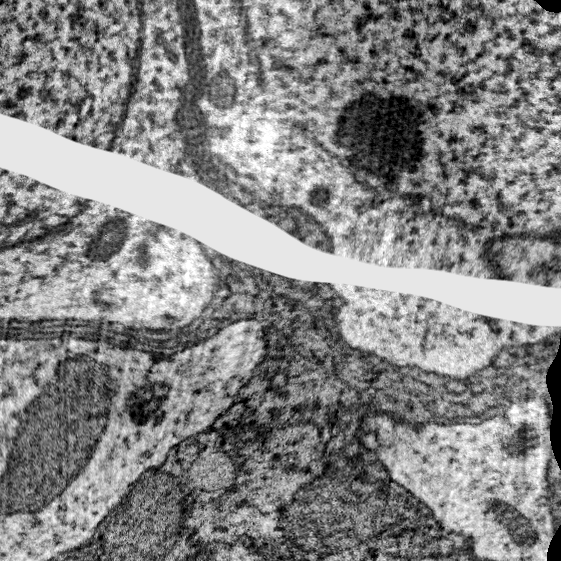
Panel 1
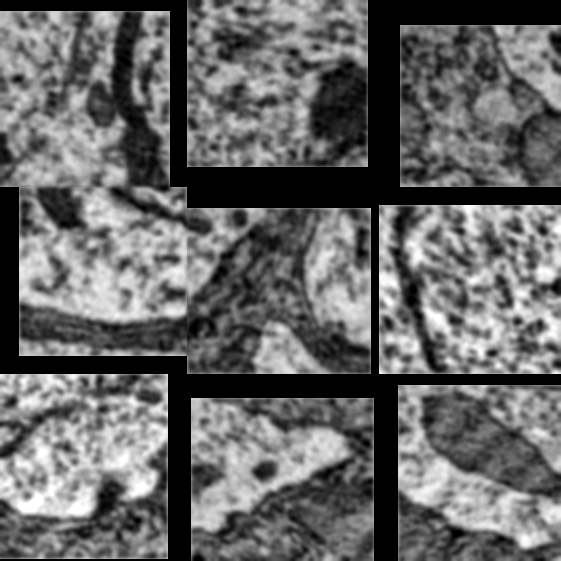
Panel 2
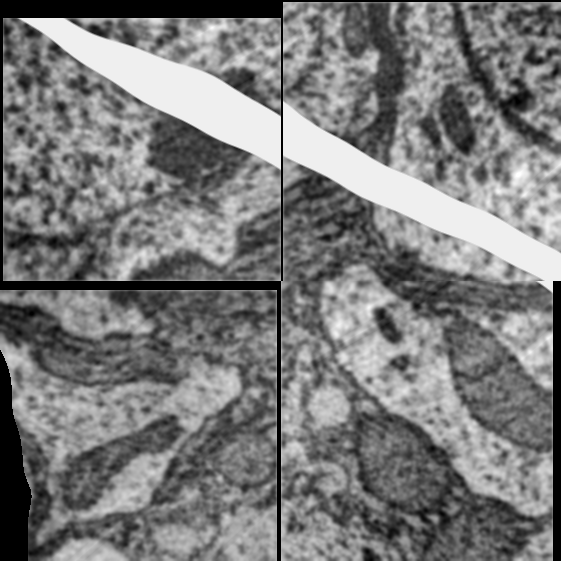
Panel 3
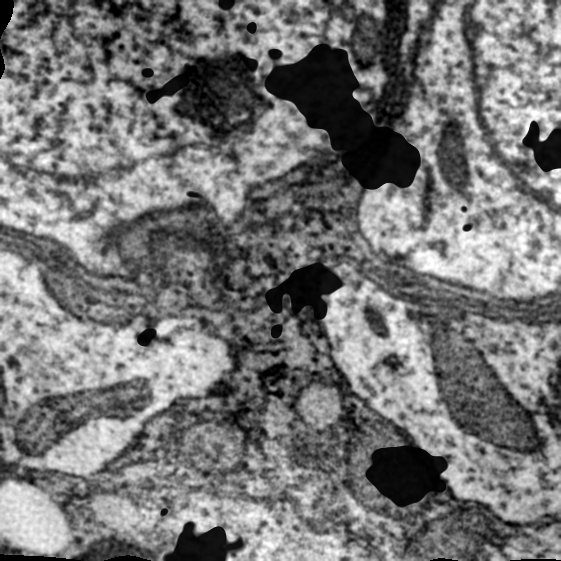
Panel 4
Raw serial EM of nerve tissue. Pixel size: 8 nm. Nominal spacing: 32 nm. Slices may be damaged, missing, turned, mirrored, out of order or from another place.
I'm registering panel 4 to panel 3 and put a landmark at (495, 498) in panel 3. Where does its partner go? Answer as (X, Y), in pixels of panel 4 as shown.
(479, 499)

